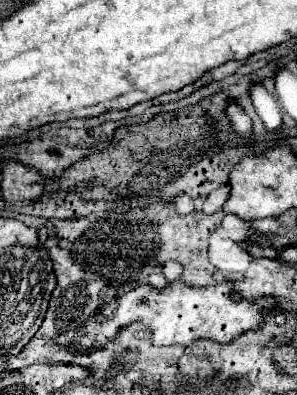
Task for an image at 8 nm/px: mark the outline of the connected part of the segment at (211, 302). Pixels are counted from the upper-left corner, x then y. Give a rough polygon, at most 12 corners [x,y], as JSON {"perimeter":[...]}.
{"perimeter":[[231,284],[137,286],[57,344],[85,352],[141,322],[153,344],[229,342],[263,324],[271,298]]}

